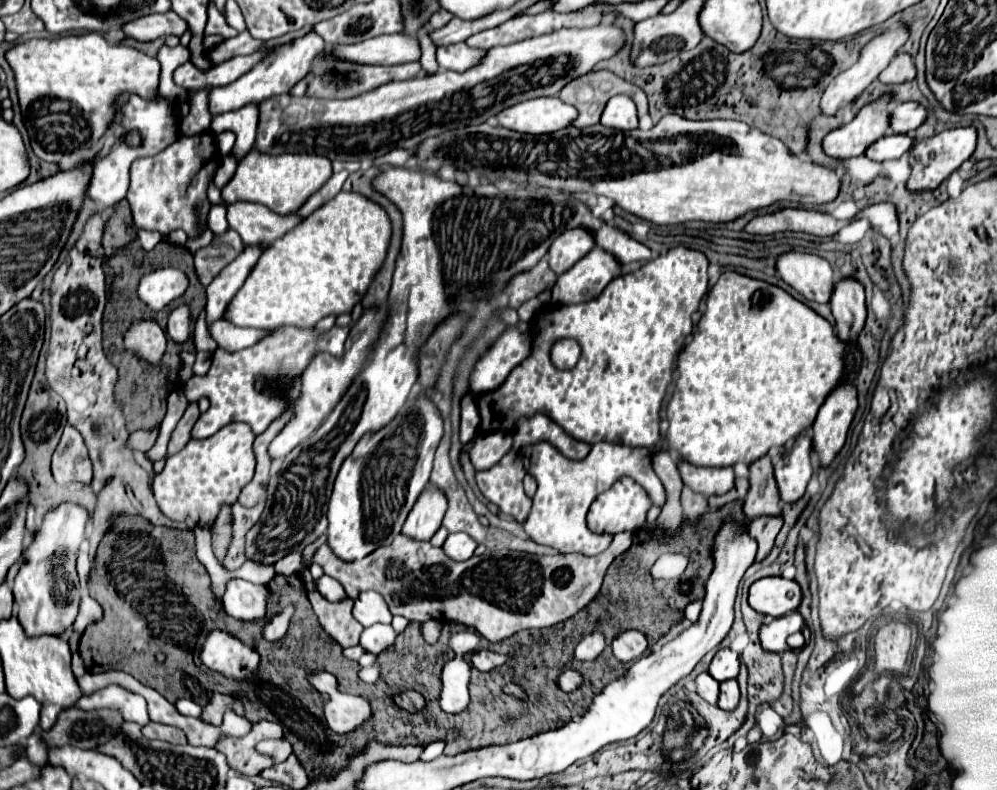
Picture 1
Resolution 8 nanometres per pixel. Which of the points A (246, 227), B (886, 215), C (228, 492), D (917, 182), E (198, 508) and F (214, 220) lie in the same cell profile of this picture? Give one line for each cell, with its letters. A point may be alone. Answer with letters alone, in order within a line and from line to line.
A
B
C E
D
F

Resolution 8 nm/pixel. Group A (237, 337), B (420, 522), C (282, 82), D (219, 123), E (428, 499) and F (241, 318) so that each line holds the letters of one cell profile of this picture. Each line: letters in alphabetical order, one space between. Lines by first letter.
A
B E
C
D
F

